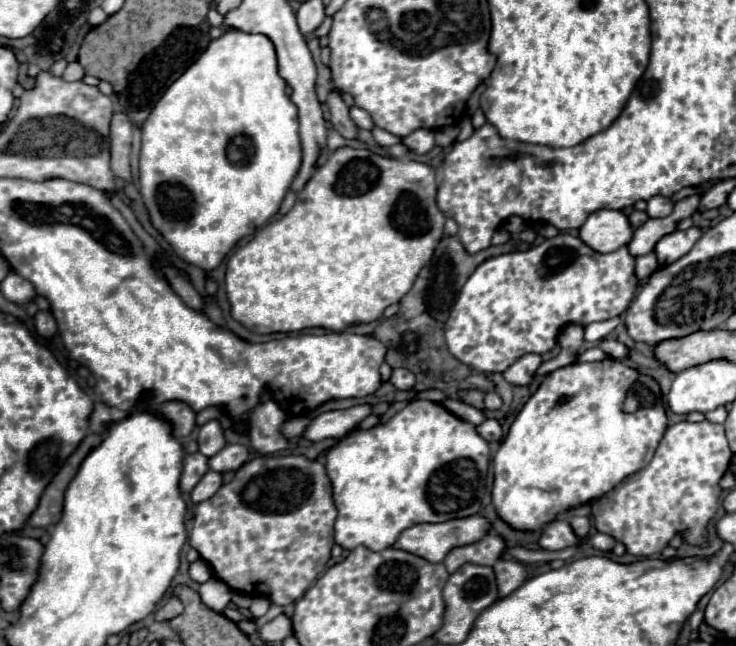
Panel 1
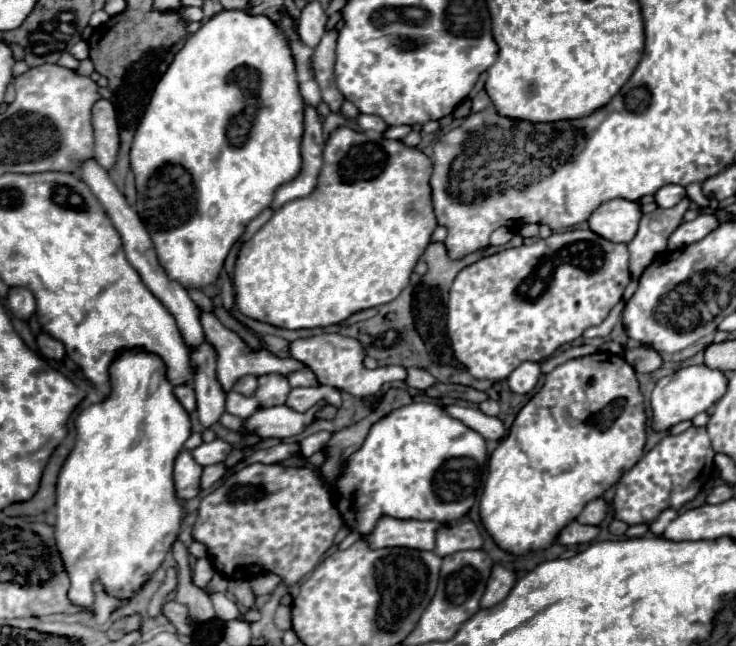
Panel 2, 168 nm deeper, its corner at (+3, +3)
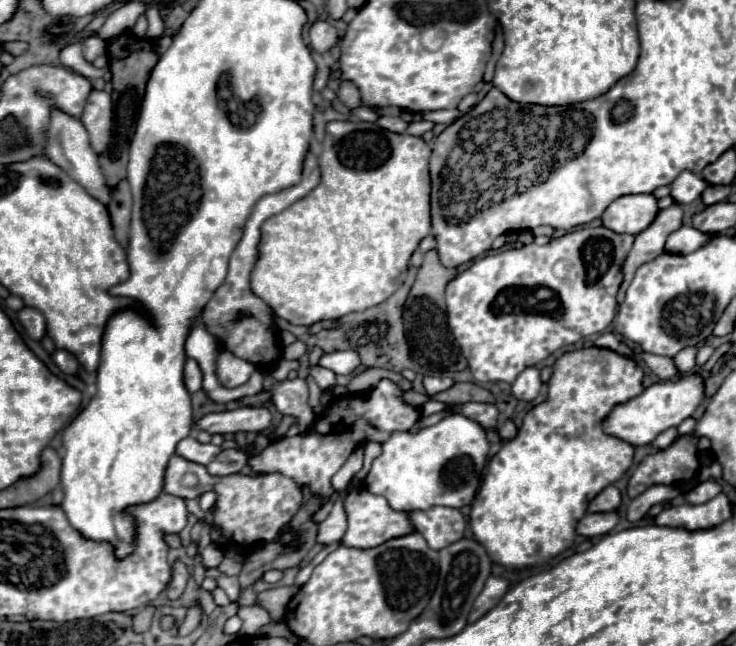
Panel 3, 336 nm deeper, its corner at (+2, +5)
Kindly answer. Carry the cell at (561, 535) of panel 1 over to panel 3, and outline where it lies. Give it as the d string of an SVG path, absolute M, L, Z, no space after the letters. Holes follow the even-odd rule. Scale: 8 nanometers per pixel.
M611 511L611 513L587 513L577 525L577 533L585 535L585 537L605 535L617 525L617 521L619 521L617 511Z

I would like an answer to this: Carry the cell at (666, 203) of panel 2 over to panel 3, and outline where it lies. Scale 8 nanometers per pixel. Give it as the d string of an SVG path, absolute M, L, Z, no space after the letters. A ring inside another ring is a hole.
M683 171L679 177L671 183L671 197L675 203L693 203L707 187L707 181L703 181L701 175Z

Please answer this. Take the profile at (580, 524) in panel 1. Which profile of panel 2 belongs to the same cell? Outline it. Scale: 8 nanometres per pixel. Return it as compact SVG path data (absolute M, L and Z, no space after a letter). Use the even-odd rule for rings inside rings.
M594 499L582 509L582 513L576 517L576 521L582 525L600 525L600 521L604 517L606 517L606 503L602 499Z

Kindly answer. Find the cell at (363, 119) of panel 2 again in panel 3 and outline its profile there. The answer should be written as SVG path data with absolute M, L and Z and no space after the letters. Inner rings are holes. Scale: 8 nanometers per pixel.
M379 117L377 125L387 131L393 131L393 133L405 133L409 127L409 123L403 121L401 117Z

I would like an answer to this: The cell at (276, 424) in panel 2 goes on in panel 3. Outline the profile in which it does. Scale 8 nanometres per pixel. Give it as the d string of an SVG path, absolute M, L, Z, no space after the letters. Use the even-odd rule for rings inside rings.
M239 407L235 411L207 413L197 423L197 431L207 431L211 435L237 433L237 431L263 431L271 427L271 413L265 407Z

